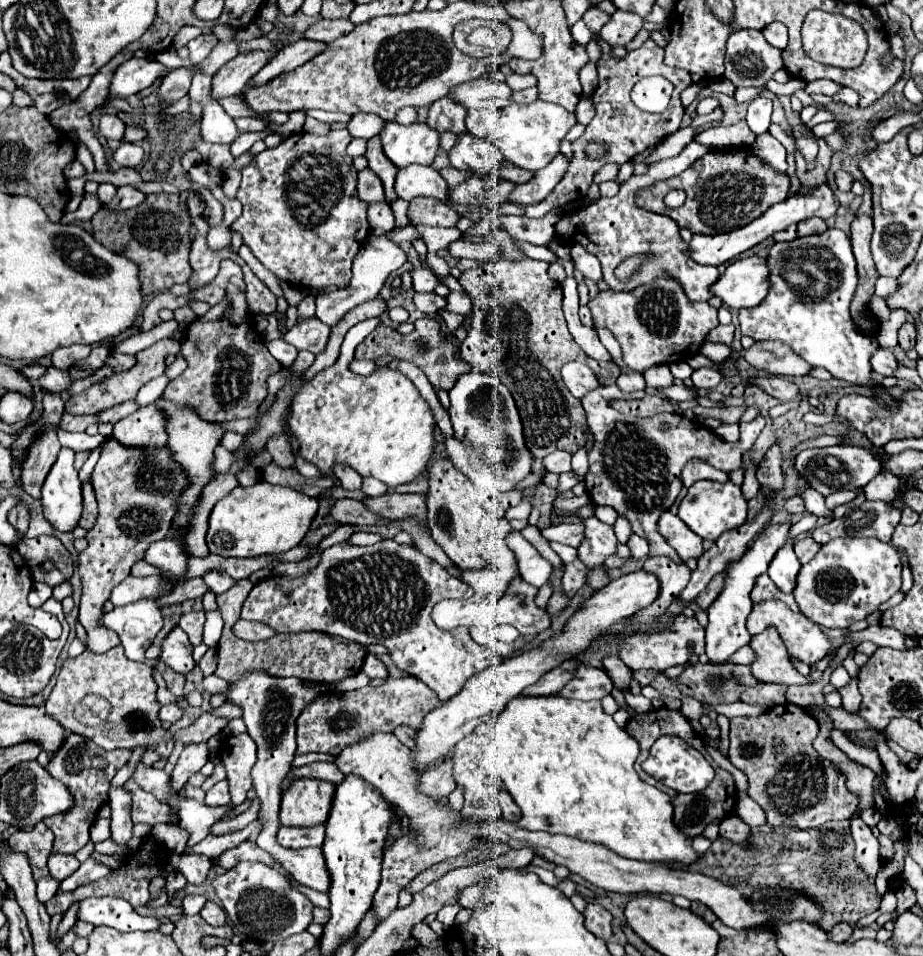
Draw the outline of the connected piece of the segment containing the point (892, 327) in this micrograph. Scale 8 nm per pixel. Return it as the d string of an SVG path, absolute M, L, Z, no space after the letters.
M892 311L890 313L890 317L888 317L888 321L884 321L882 325L880 325L880 331L878 331L878 335L876 335L876 339L878 339L878 343L880 343L880 347L888 347L888 349L894 349L896 345L898 345L898 327L900 327L900 323L904 323L906 321L906 311Z

